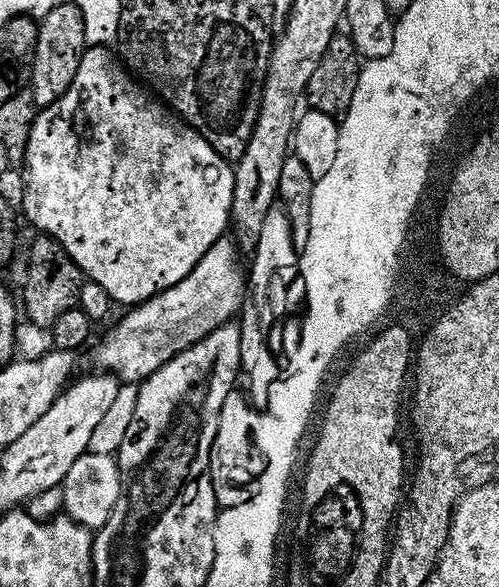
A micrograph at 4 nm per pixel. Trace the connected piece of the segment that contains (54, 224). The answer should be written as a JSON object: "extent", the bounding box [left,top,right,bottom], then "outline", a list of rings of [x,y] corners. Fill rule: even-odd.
{"extent":[23,48,237,308],"outline":[[[105,48],[86,49],[83,60],[79,64],[79,72],[75,76],[71,88],[61,98],[55,110],[63,122],[55,124],[51,128],[51,132],[47,132],[47,134],[39,134],[39,126],[31,128],[31,140],[25,153],[23,167],[23,173],[25,173],[25,214],[29,217],[30,224],[34,226],[34,231],[48,234],[65,249],[88,281],[103,288],[103,291],[109,294],[114,303],[122,302],[125,308],[136,308],[142,302],[157,297],[158,294],[169,290],[175,284],[179,284],[187,276],[191,276],[191,272],[200,264],[203,256],[207,256],[207,252],[211,252],[215,243],[226,237],[233,216],[237,176],[234,167],[224,158],[221,158],[219,152],[215,152],[215,148],[211,148],[211,144],[207,144],[207,140],[203,140],[203,136],[198,130],[192,130],[180,118],[167,112],[166,107],[138,79],[133,77],[112,53],[109,55],[109,52]],[[103,152],[119,152],[119,178],[117,178],[115,160],[103,162],[105,160]],[[77,182],[85,184],[85,200],[83,200],[83,196],[75,198],[75,184]]]}

